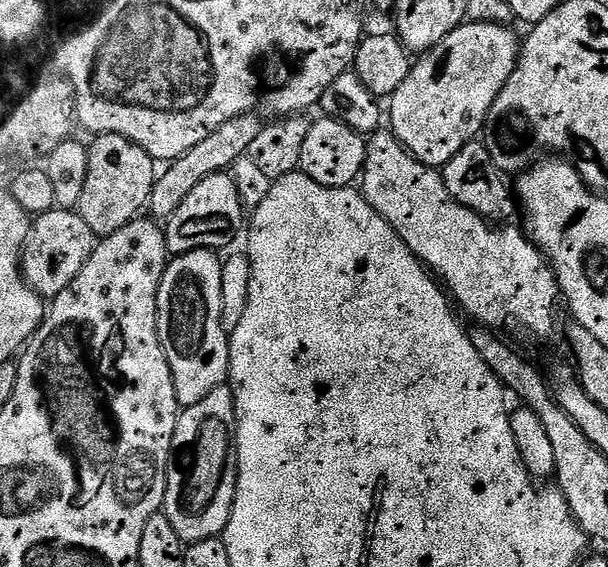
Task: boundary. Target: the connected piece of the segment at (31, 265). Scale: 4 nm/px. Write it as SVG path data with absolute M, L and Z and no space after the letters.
M55 207L50 212L43 212L31 221L28 240L20 253L20 270L24 274L24 281L42 298L62 294L62 290L66 290L66 286L78 278L78 270L86 266L97 243L98 238L90 226L86 226L79 211Z

